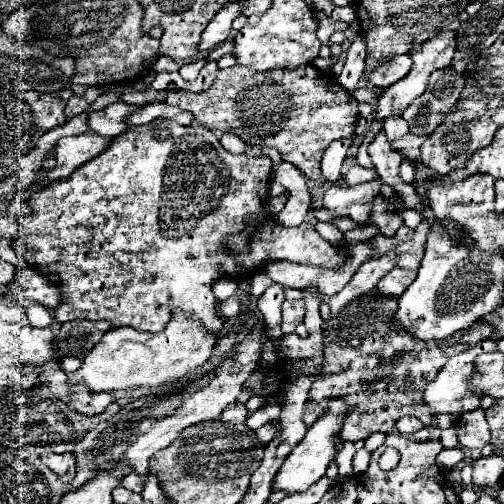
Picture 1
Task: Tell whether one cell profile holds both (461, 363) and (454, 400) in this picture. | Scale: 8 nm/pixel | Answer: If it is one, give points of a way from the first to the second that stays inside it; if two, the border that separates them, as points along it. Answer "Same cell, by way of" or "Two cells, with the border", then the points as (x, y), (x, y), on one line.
Same cell, by way of (454, 382)

